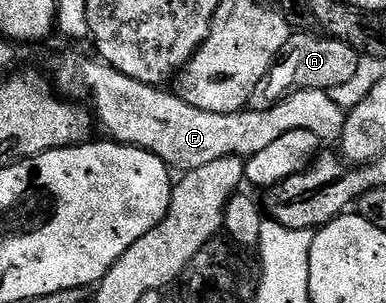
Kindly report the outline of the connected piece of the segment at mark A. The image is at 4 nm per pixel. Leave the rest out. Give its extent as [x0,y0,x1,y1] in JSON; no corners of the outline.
[268,30,361,97]

